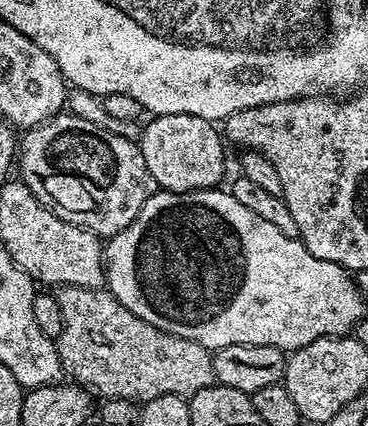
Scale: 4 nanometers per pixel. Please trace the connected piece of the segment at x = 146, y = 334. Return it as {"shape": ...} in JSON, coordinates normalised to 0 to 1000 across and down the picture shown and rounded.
{"shape":[[[168,671],[155,678],[152,692],[174,746],[174,765],[152,791],[158,838],[177,880],[247,923],[269,920],[288,939],[394,944],[413,934],[435,934],[446,925],[514,934],[587,899],[573,819],[543,812],[511,793],[457,784],[391,756],[391,746],[370,746],[370,737],[359,737],[359,728],[348,728],[348,718],[323,709],[299,683],[277,676]]]}

